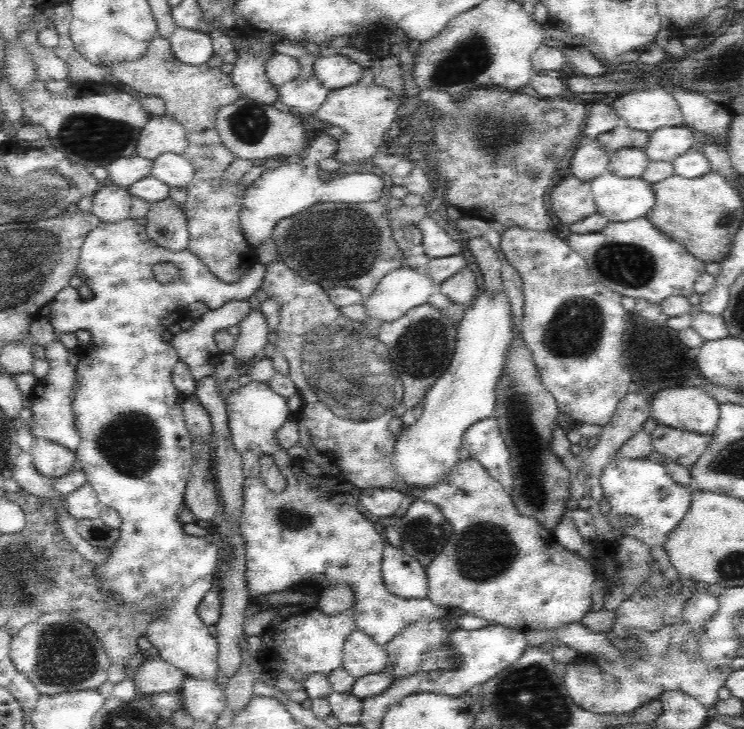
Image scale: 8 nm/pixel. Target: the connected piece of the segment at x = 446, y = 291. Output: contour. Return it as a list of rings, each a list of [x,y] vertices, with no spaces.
[[[469,265],[464,266],[439,284],[437,290],[452,302],[469,305],[475,299],[474,292],[476,292],[474,268]]]

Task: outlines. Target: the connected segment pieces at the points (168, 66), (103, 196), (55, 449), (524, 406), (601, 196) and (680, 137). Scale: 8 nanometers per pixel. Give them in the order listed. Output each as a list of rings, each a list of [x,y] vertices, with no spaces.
[[[158,32],[142,57],[124,64],[110,64],[108,76],[109,74],[134,88],[135,93],[163,98],[165,114],[183,126],[187,147],[182,155],[194,167],[192,180],[186,187],[188,196],[182,206],[188,221],[187,249],[218,280],[228,284],[238,282],[258,262],[258,257],[245,239],[240,224],[240,212],[247,187],[242,179],[222,182],[222,176],[235,156],[221,143],[215,127],[216,113],[222,106],[236,102],[241,97],[234,88],[230,75],[220,71],[220,67],[210,67],[207,63],[184,64],[172,53],[169,40],[159,36]]]
[[[100,186],[93,195],[91,213],[101,222],[118,222],[130,217],[132,196],[120,186]]]
[[[33,438],[27,450],[32,460],[32,465],[44,478],[58,478],[72,470],[76,454],[66,446],[42,438]]]
[[[518,334],[512,338],[506,370],[498,382],[494,417],[504,437],[514,466],[516,508],[523,516],[534,518],[544,528],[553,529],[563,520],[570,496],[570,473],[552,452],[552,432],[557,426],[559,409],[546,390],[534,364],[531,352]]]
[[[607,170],[594,177],[590,184],[597,213],[610,222],[645,217],[655,203],[652,186],[642,177],[620,178]]]
[[[678,122],[651,132],[644,151],[651,161],[672,162],[690,150],[695,141],[691,128]]]

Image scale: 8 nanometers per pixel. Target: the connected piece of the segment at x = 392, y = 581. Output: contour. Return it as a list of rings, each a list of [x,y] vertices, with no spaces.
[[[386,542],[383,548],[381,575],[385,587],[397,597],[426,598],[428,594],[427,570],[422,562],[406,554],[401,547]]]

